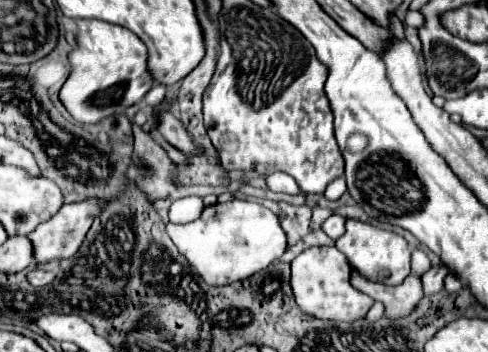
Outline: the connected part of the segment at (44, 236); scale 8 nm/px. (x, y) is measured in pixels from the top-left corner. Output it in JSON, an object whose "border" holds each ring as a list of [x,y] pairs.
{"border":[[[100,201],[68,203],[68,205],[62,205],[62,209],[50,221],[40,223],[34,231],[30,231],[26,237],[32,243],[34,263],[44,265],[50,261],[62,261],[62,259],[72,257],[80,249],[80,245],[82,245],[92,221],[94,221],[94,213],[98,213],[98,209],[100,209]]]}

